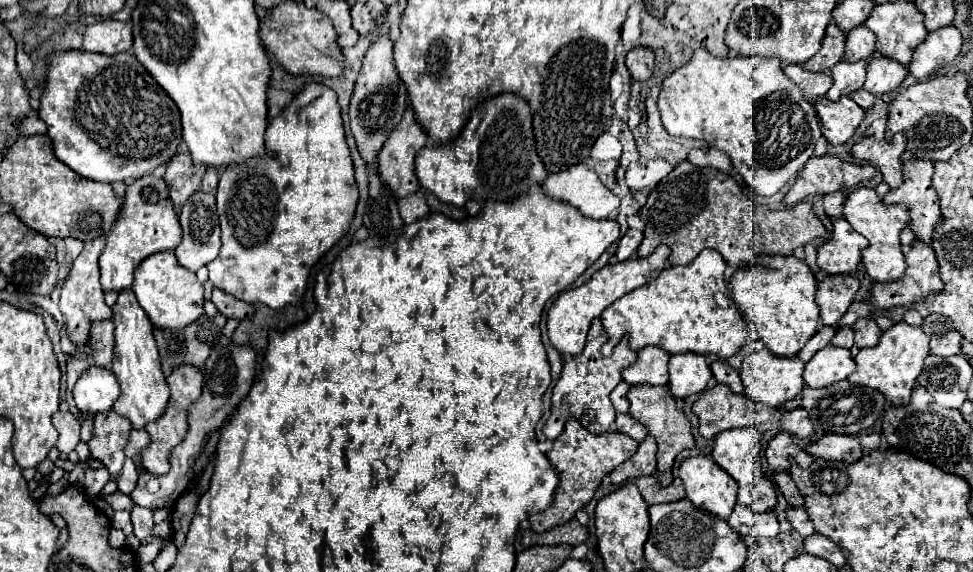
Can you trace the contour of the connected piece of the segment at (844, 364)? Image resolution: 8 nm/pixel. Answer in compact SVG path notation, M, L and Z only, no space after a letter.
M830 344L812 356L812 360L804 368L802 378L808 388L824 388L832 382L846 380L852 370L854 360L850 356L850 350L836 348Z

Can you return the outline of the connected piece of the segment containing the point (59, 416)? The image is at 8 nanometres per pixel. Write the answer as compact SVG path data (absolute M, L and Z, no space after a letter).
M56 412L52 416L52 424L58 430L56 448L64 454L72 452L80 442L80 422L72 412Z

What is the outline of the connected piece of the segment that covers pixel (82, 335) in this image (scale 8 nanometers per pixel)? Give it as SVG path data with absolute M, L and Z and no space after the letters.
M104 236L84 242L84 250L78 254L78 258L74 258L70 274L62 284L60 310L66 316L68 336L74 344L82 344L82 346L86 346L86 342L88 342L88 332L90 332L92 322L112 318L112 310L104 302L104 288L100 284L100 272L98 272L98 256L100 256L102 248L104 248Z

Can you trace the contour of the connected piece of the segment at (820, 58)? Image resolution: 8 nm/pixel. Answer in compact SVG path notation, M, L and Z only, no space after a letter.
M830 24L826 28L822 48L808 62L804 62L802 68L810 72L828 72L834 64L838 64L838 60L844 54L844 40L846 34L840 28L836 28L836 24Z

